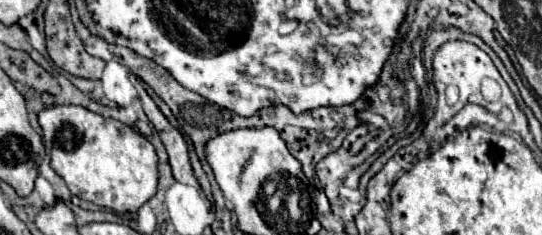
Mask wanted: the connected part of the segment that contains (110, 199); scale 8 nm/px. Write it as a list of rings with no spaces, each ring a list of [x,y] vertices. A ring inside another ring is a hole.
[[[53,106],[39,114],[43,144],[51,150],[51,168],[65,180],[71,194],[113,212],[137,212],[157,192],[157,154],[151,142],[113,118],[103,118],[83,106]]]

